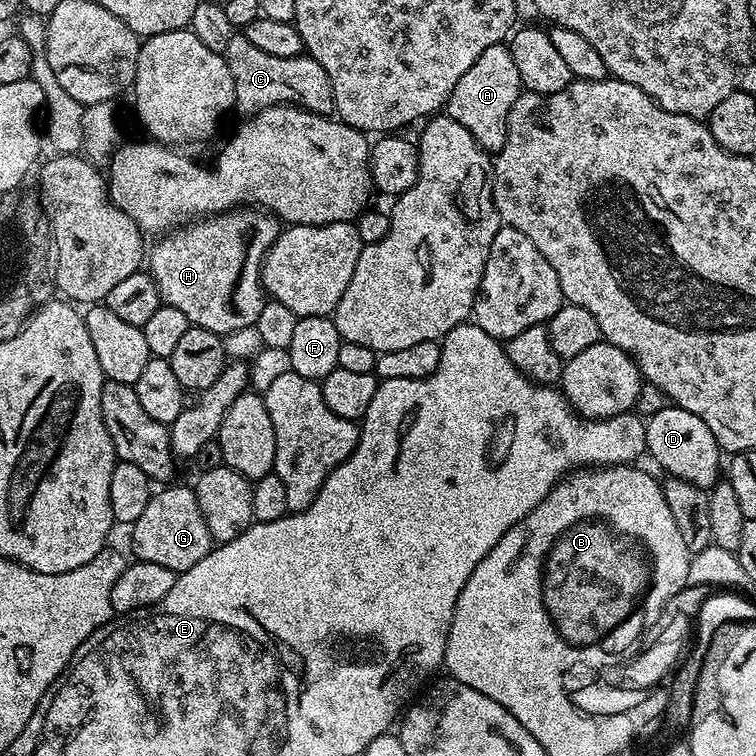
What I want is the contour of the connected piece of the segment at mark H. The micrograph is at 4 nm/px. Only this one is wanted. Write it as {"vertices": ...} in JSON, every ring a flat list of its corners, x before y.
{"vertices":[[241,206,232,209,231,212,217,212,215,216,206,216,197,218,175,230,169,231,167,234,161,235,160,240,156,245,151,245,150,251,146,256,146,271,152,277,152,281,158,286,160,291,160,298,163,303,174,306,182,314,186,314,189,323,198,328,210,330,211,333,218,333,221,336,227,336,235,331,244,329,244,327,254,326,261,310,263,310,266,301,266,293,262,283,262,269,264,267,264,257,268,255,268,250,272,243,275,242,277,236,282,231,281,225,278,223,275,216,263,211,257,210,252,206]]}

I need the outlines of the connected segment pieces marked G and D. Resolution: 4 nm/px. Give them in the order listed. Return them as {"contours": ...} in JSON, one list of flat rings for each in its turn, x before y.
{"contours":[[[173,483,171,486,157,491,146,502,146,510,136,523,131,525,132,552,136,560,154,562,157,566,166,566,166,570,183,574,190,566,198,566,202,558,211,552,214,541,210,530,206,530,206,518,202,518,202,510,198,510,198,498,191,487]],[[675,406,667,407,657,407,656,413,647,417,647,455,652,455,665,468,668,476,677,476,705,490,711,489,722,472,722,449,717,444,714,434,710,434,710,426,706,426,702,418,690,414,690,410,682,410]]]}

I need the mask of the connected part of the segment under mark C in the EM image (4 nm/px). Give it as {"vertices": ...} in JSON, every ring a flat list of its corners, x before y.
{"vertices":[[234,34,230,38,230,46,222,53,230,66,230,74,234,78,234,94,236,108,244,114,255,114,267,108,295,106,308,112,328,114,335,109,334,94,330,86,330,78,326,78,326,70,318,66,318,62,307,54,294,58,278,58,274,54,266,54,266,50,258,50,242,34]]}

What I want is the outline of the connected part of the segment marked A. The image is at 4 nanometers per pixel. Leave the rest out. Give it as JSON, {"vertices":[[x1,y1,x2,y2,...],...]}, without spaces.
{"vertices":[[501,42,490,46,490,50,482,50,482,54,478,54,478,62,462,74,458,86,454,86,454,94,450,94,446,112,454,118,454,122,466,126,466,130,474,134,485,152,495,154,506,142,510,110,521,94,522,85,511,50,507,43]]}

